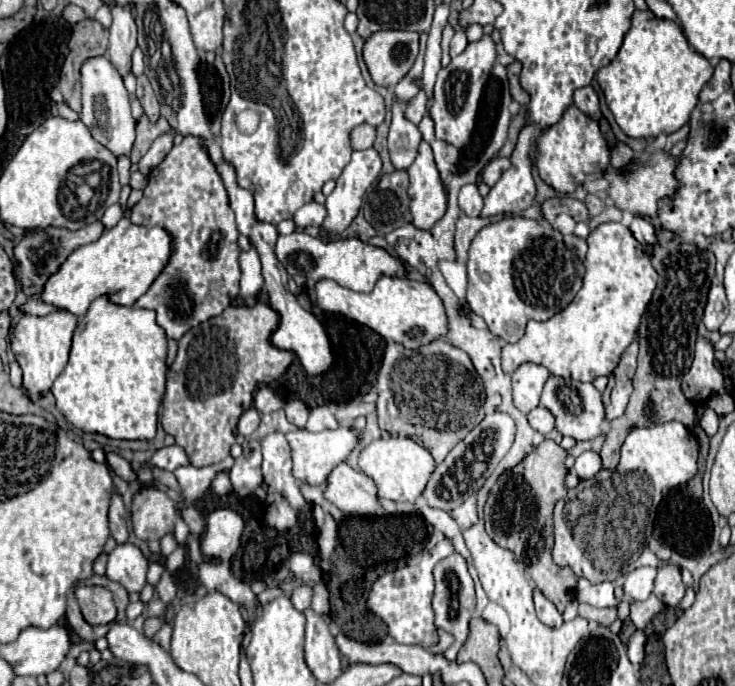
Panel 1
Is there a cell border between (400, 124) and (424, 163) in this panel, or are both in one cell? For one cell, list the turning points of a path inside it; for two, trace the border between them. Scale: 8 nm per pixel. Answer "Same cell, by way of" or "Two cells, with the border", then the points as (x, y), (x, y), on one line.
Two cells, with the border (407, 170), (412, 165), (412, 162), (414, 162), (414, 160), (416, 159), (416, 156), (418, 155), (419, 145), (423, 142)

